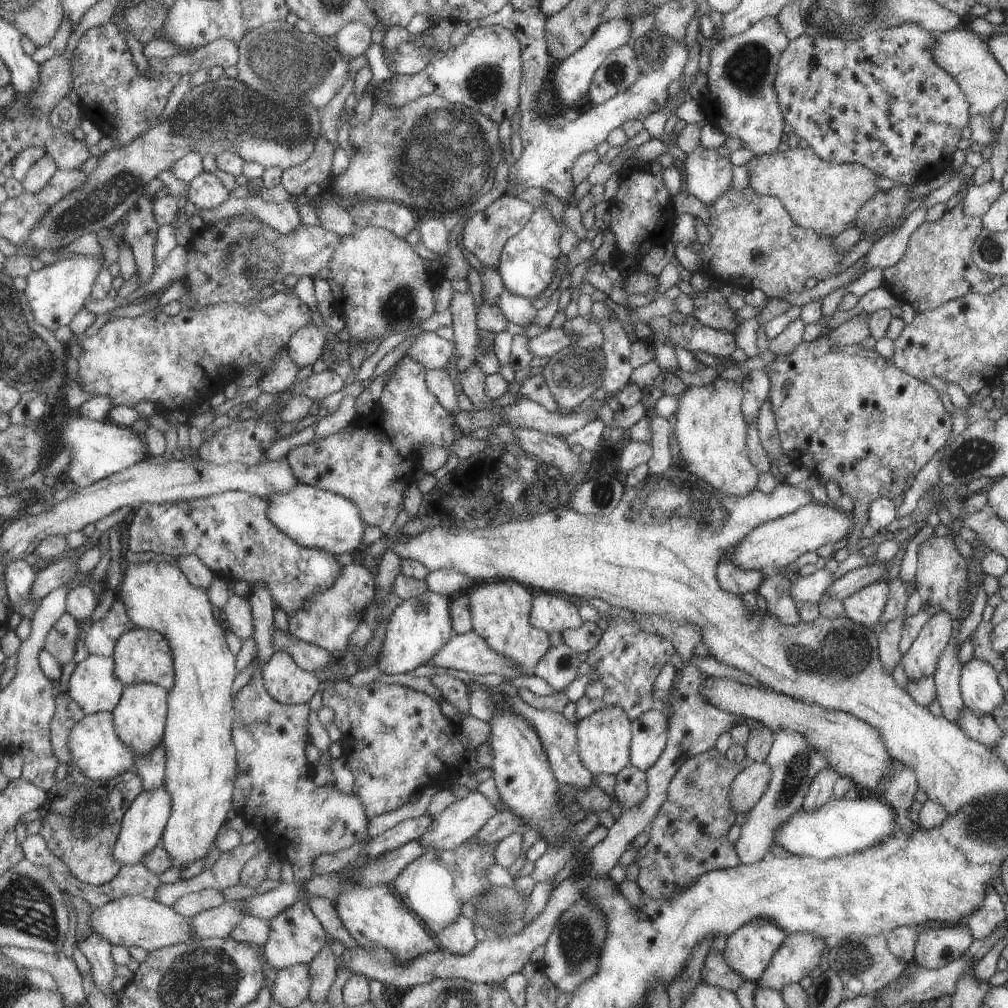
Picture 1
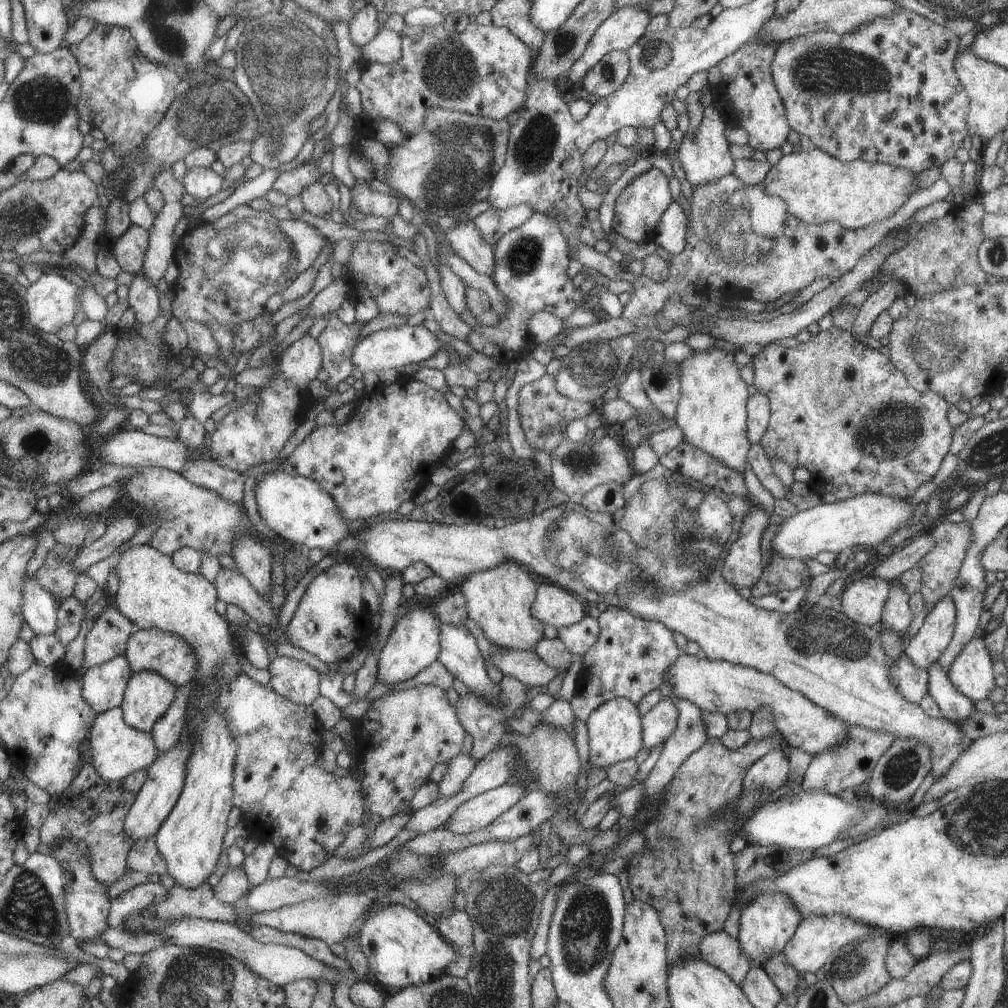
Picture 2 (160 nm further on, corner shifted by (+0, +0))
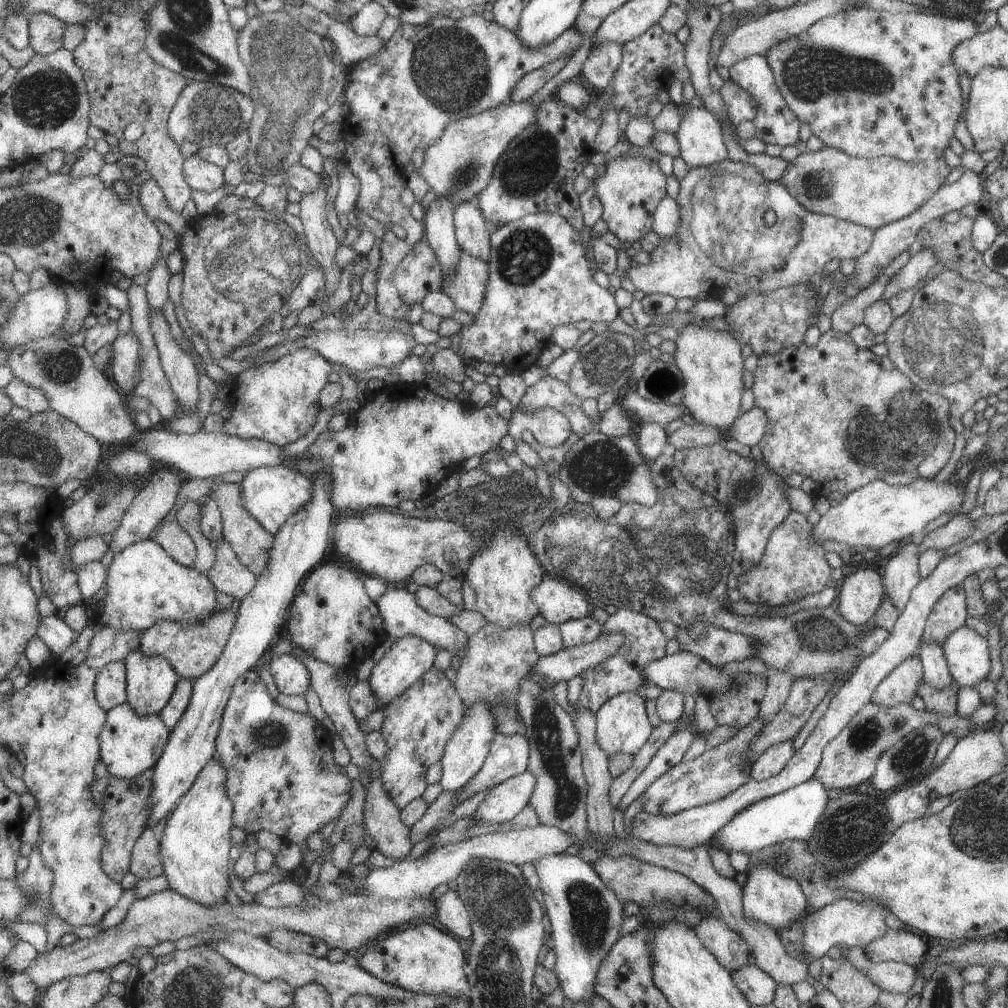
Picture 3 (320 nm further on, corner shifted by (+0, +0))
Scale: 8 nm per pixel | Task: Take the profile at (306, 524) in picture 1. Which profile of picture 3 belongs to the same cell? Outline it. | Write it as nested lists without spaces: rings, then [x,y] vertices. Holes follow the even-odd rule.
[[[282,466],[249,469],[238,485],[243,508],[272,535],[301,505],[310,500],[312,493],[309,478]]]

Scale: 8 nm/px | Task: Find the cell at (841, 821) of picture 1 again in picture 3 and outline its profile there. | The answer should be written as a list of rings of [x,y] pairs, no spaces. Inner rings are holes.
[[[815,777],[777,794],[756,800],[731,817],[712,834],[712,842],[724,852],[757,853],[766,846],[783,841],[807,841],[825,812],[826,787]]]

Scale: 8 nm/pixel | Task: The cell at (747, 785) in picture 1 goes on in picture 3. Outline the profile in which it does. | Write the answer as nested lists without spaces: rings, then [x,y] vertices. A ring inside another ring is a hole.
[[[792,739],[768,746],[751,764],[750,780],[774,777],[793,756]]]

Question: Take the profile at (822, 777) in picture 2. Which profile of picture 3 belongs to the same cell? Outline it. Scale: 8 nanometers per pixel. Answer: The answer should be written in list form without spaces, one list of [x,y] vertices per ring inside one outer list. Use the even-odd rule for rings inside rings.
[[[869,701],[859,708],[839,731],[839,734],[836,734],[823,747],[822,757],[813,777],[818,778],[827,790],[839,788],[839,790],[844,791],[846,788],[857,786],[874,773],[877,759],[882,752],[891,748],[910,730],[926,724],[934,724],[943,735],[954,734],[958,740],[969,731],[989,728],[998,730],[1000,727],[994,718],[984,725],[973,725],[969,717],[960,717],[957,712],[952,715],[932,713],[931,711],[919,712],[919,710],[913,710],[909,704],[899,703],[892,707],[884,707]]]

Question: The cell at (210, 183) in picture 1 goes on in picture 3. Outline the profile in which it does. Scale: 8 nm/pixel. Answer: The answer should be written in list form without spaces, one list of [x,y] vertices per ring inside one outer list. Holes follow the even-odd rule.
[[[192,153],[183,165],[186,182],[191,189],[208,193],[225,184],[223,170],[215,163],[204,161],[197,153]]]

